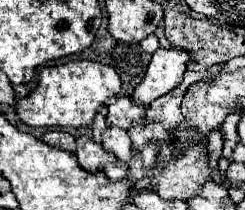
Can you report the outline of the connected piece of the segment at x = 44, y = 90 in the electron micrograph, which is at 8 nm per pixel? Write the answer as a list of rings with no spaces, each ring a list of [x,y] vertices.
[[[68,61],[56,67],[44,67],[36,89],[16,103],[16,113],[30,127],[90,127],[94,115],[106,99],[120,95],[122,81],[118,73],[98,61]]]

